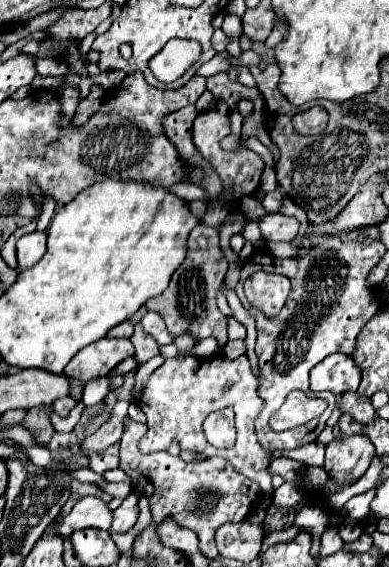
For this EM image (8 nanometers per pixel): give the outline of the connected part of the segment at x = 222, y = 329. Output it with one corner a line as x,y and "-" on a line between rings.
199,224
187,238
187,256
171,276
169,286
159,296
145,302
147,310
159,312
173,336
181,332
195,334
197,342
215,336
219,344
227,344
227,318
217,308
217,292
227,274
229,262
219,248
219,228

